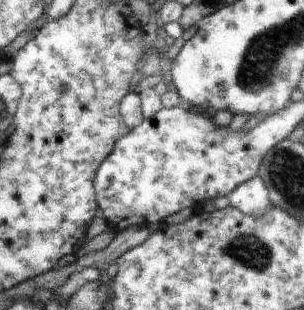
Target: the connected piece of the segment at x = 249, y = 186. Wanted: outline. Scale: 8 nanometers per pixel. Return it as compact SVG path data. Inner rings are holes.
M258 175L249 179L246 183L238 185L227 197L230 206L252 217L258 217L269 209L274 209L268 195L268 189Z

